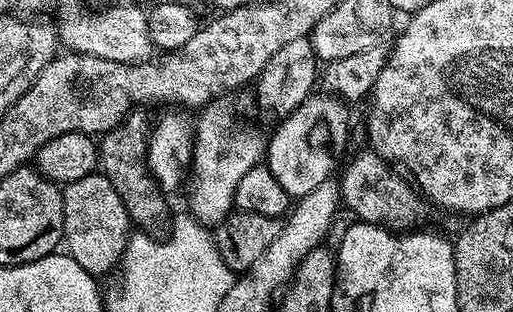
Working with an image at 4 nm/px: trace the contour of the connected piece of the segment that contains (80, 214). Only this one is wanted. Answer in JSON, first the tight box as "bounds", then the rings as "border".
{"bounds":[63,173,132,277],"border":[[[95,173],[63,188],[64,245],[86,272],[95,277],[112,272],[120,265],[132,224],[124,202],[104,174]]]}

